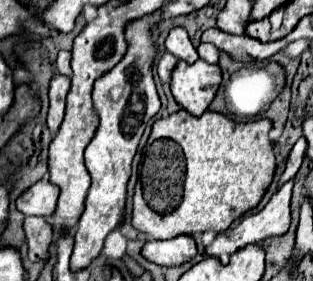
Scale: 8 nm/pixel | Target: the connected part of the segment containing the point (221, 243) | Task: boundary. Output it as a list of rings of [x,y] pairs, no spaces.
[[[294,181],[284,183],[270,201],[252,217],[244,217],[234,229],[218,233],[216,239],[206,247],[208,255],[216,255],[224,265],[228,257],[250,243],[260,243],[272,235],[284,235],[290,227],[290,195]]]

